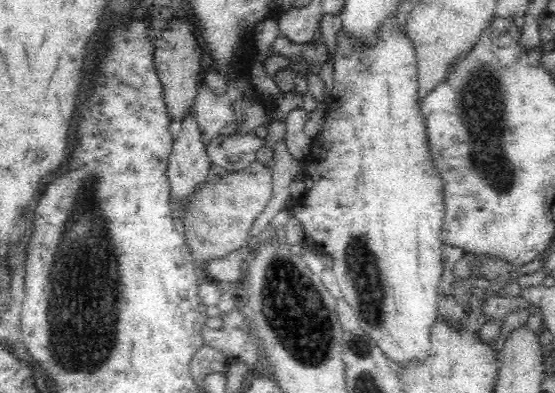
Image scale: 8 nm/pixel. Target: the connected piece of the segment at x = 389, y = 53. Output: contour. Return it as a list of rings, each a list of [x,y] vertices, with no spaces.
[[[398,16],[394,20],[387,20],[378,31],[374,46],[351,48],[351,38],[343,36],[343,30],[338,31],[337,47],[334,55],[335,73],[333,73],[334,84],[332,94],[322,130],[312,140],[311,149],[303,169],[305,175],[312,181],[305,192],[303,201],[291,209],[290,214],[296,217],[303,226],[305,241],[315,246],[324,258],[333,261],[331,271],[336,275],[344,301],[351,307],[357,317],[360,328],[367,333],[371,341],[383,351],[385,357],[389,358],[398,373],[401,373],[405,364],[413,360],[424,360],[431,353],[431,326],[438,317],[438,289],[442,274],[441,261],[443,261],[443,245],[441,229],[443,227],[443,180],[431,160],[429,154],[429,142],[427,142],[427,130],[425,129],[425,118],[421,114],[421,106],[417,102],[417,60],[413,42],[407,38],[403,30],[403,20]]]

